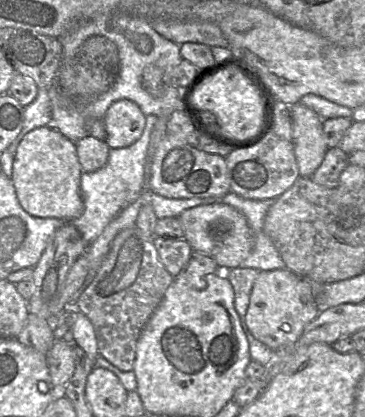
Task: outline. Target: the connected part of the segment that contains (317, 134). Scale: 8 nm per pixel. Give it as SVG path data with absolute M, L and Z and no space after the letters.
M297 103L290 106L294 152L301 177L311 177L329 149L323 132L323 119L311 108Z

